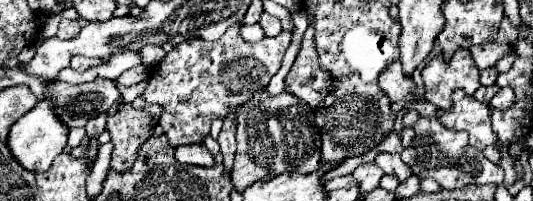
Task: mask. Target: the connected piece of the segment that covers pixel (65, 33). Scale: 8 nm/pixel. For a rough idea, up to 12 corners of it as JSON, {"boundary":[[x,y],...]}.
{"boundary":[[62,20],[58,36],[72,40],[80,34],[80,22]]}

